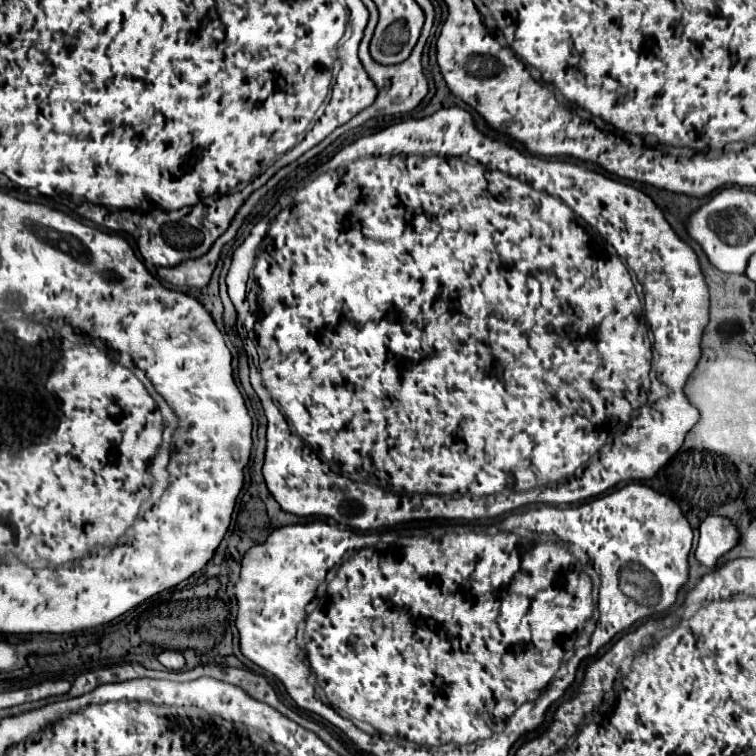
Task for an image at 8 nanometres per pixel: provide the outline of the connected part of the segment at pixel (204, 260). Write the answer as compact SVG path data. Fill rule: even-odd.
M228 229L226 235L218 237L210 251L198 259L188 259L184 263L178 263L176 267L160 267L158 277L174 287L204 287L212 277L220 249L234 237L234 233L236 229Z

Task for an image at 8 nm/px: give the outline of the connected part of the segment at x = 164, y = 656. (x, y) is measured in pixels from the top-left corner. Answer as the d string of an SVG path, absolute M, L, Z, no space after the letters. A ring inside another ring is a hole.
M162 651L162 653L158 655L158 661L160 661L166 669L170 669L170 671L178 671L178 669L182 669L182 665L184 665L184 657L182 657L180 651Z

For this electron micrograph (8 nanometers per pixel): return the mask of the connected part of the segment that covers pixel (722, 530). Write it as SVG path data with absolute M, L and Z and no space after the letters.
M706 517L700 523L700 539L694 555L702 565L714 567L716 561L736 545L736 541L738 529L730 519Z

